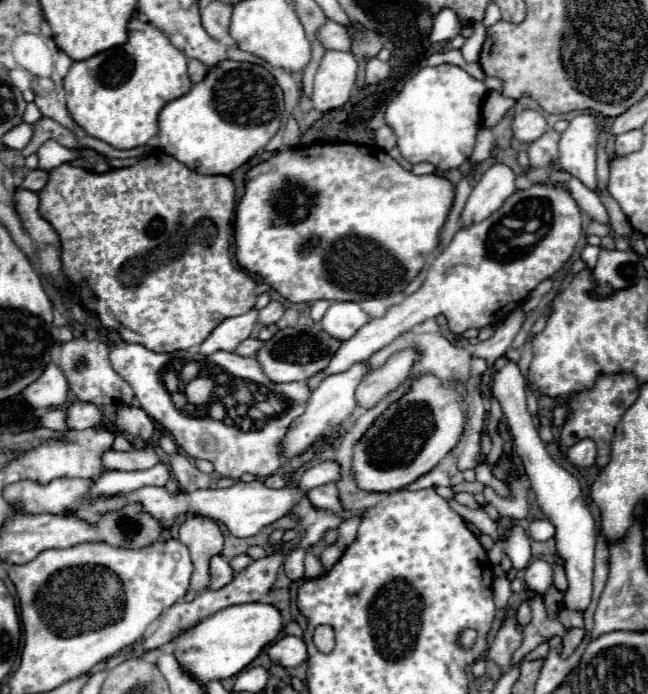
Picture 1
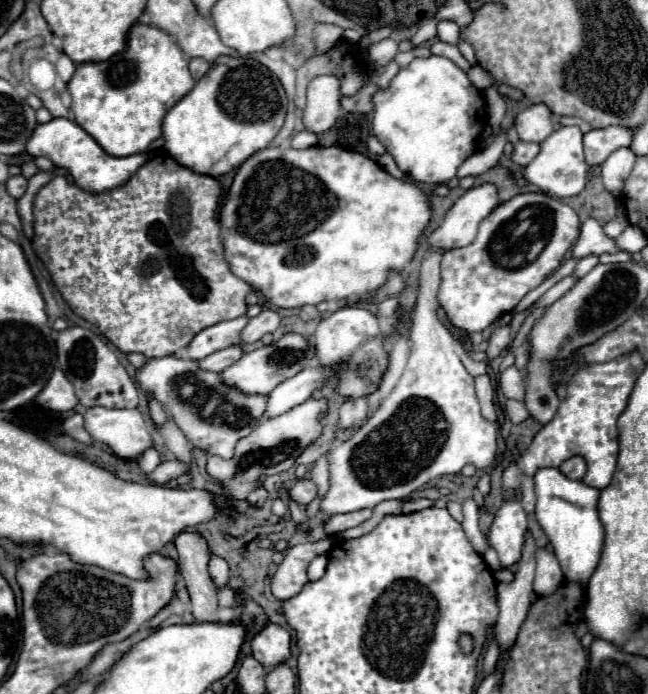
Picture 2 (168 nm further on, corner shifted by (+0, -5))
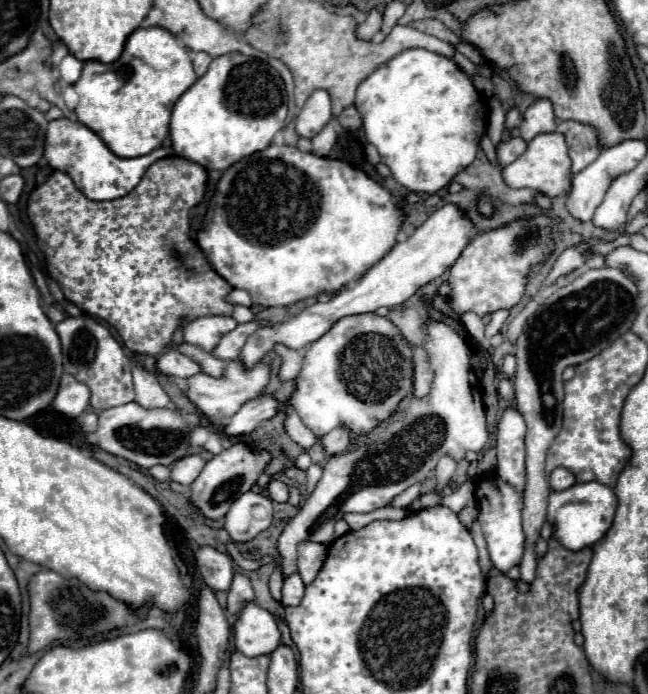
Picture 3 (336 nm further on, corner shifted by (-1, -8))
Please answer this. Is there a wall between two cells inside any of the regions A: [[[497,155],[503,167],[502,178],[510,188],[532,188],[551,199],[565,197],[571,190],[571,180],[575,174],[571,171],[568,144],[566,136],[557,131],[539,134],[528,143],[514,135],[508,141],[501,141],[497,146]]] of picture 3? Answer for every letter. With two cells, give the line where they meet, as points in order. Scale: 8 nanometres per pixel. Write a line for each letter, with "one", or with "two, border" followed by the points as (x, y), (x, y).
A: two, border (527, 143), (526, 149), (503, 167)

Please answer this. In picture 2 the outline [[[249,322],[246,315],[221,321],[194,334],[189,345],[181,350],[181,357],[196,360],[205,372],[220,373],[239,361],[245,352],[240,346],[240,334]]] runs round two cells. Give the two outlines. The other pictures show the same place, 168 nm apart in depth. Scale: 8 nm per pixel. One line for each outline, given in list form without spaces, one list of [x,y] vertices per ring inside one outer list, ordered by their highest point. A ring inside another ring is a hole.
[[[242,315],[236,319],[217,322],[215,325],[205,327],[199,333],[194,334],[189,345],[182,348],[181,357],[198,361],[217,350],[240,345],[241,330],[247,322],[249,318]]]
[[[240,345],[217,350],[207,357],[198,359],[198,368],[205,370],[205,372],[220,373],[222,369],[226,369],[234,362],[239,361],[245,350],[245,347]]]

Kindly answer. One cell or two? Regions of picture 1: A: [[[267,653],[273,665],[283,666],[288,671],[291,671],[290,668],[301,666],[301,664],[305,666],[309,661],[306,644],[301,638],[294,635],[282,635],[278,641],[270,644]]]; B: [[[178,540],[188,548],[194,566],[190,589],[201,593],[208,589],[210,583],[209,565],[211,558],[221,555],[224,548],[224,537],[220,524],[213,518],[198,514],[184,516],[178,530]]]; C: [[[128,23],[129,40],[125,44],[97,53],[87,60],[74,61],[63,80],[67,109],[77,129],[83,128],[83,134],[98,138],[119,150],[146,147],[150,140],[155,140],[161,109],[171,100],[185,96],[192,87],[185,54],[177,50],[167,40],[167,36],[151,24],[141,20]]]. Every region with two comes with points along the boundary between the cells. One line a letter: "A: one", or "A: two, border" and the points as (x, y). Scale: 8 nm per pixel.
A: one
B: one
C: one

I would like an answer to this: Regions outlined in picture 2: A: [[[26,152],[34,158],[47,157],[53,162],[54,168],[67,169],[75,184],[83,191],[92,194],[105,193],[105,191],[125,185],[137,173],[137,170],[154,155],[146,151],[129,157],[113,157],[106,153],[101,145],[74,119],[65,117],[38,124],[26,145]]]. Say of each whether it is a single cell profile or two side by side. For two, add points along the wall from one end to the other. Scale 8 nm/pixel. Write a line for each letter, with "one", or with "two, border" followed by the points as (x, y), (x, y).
A: one

